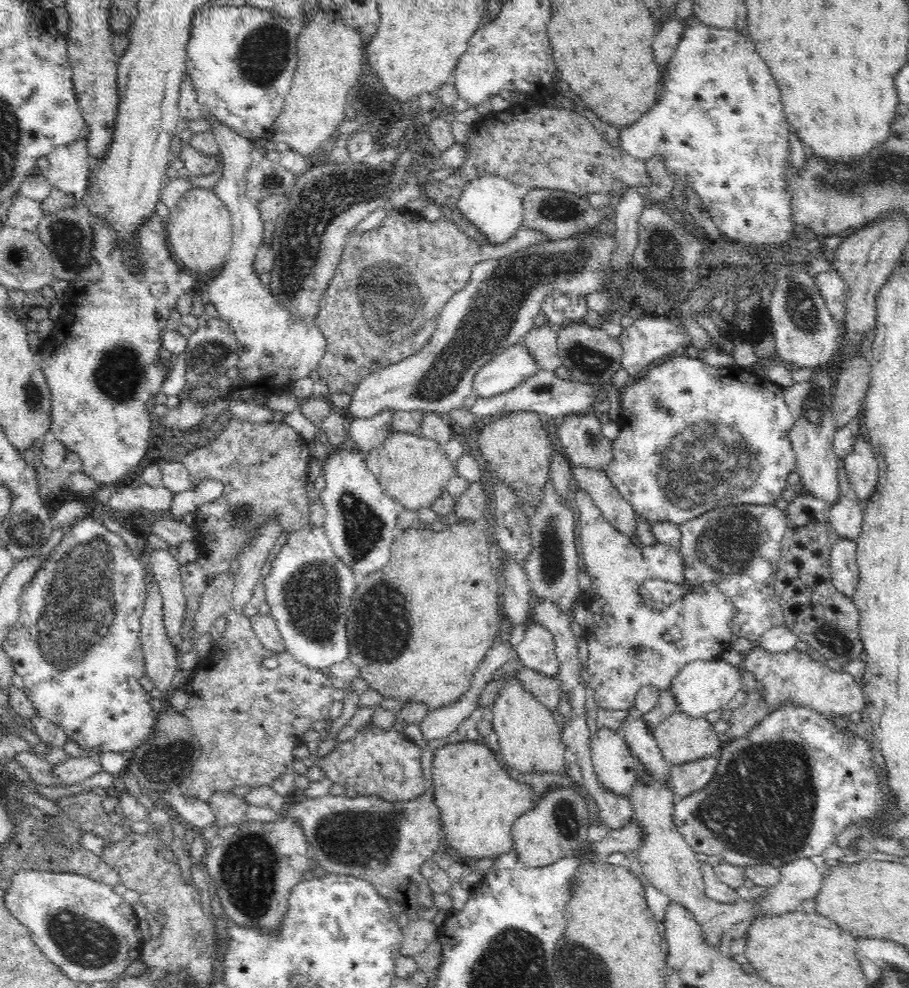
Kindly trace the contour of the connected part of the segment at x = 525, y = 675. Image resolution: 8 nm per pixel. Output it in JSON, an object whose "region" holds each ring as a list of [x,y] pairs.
{"region":[[[523,667],[515,674],[520,684],[531,692],[541,704],[551,711],[558,708],[558,702],[563,696],[560,681],[552,676],[546,676],[531,668]]]}

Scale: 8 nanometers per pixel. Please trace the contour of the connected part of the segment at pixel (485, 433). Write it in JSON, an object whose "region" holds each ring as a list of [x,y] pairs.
{"region":[[[528,411],[501,414],[485,421],[479,436],[481,459],[493,464],[489,469],[515,490],[517,504],[527,512],[534,510],[544,496],[542,492],[549,480],[549,462],[554,450],[550,434],[544,431],[538,415]]]}

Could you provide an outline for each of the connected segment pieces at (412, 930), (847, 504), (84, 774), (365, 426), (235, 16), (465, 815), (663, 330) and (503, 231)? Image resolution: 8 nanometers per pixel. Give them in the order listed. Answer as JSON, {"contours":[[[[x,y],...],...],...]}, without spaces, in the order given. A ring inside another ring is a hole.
{"contours":[[[[409,919],[402,927],[404,935],[401,954],[407,957],[416,957],[432,941],[437,940],[437,927],[432,921],[425,919]]],[[[840,494],[838,500],[830,505],[830,520],[836,532],[842,538],[858,540],[862,532],[864,513],[851,495]]],[[[87,756],[70,757],[64,762],[52,765],[54,776],[58,776],[65,786],[80,784],[101,770],[102,765],[98,759]]],[[[382,411],[368,418],[356,418],[347,432],[348,444],[367,454],[392,436],[394,411]]],[[[207,6],[195,11],[187,46],[187,73],[197,92],[201,115],[232,128],[251,142],[273,140],[273,124],[284,111],[286,96],[298,64],[296,40],[304,25],[296,19],[248,6]]],[[[472,740],[441,744],[433,753],[434,800],[440,808],[444,846],[452,853],[476,859],[496,859],[498,855],[510,852],[514,822],[536,803],[532,787],[510,777],[486,744]]],[[[662,316],[636,319],[630,327],[622,330],[618,340],[622,345],[621,367],[628,372],[630,380],[670,356],[682,356],[692,342],[684,325],[672,323]]],[[[480,176],[465,185],[457,204],[458,214],[481,240],[497,246],[508,243],[524,220],[523,198],[516,191],[516,185],[500,176]]]]}

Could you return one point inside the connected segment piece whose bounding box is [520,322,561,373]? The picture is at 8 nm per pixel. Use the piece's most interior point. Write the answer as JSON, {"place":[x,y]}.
{"place":[541,341]}

